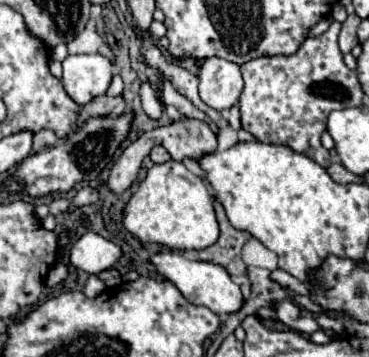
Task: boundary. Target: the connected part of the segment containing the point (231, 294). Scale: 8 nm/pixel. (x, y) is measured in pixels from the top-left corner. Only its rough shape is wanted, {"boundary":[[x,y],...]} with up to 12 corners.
{"boundary":[[176,251],[150,257],[192,305],[238,311],[240,287],[222,265]]}

